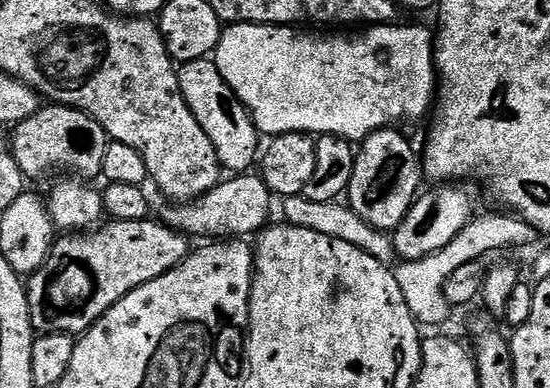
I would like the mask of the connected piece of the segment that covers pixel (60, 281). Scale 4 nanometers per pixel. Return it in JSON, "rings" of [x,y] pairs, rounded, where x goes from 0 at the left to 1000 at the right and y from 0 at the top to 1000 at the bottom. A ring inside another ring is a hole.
{"rings":[[[282,562],[249,572],[202,567],[164,593],[109,606],[95,629],[85,673],[65,701],[56,704],[45,732],[56,832],[73,858],[158,856],[227,758],[235,758],[264,727],[278,727],[278,716],[293,716],[293,706],[322,688],[349,647],[351,629],[345,626],[349,621],[338,606],[327,603],[289,567],[282,570]]]}

